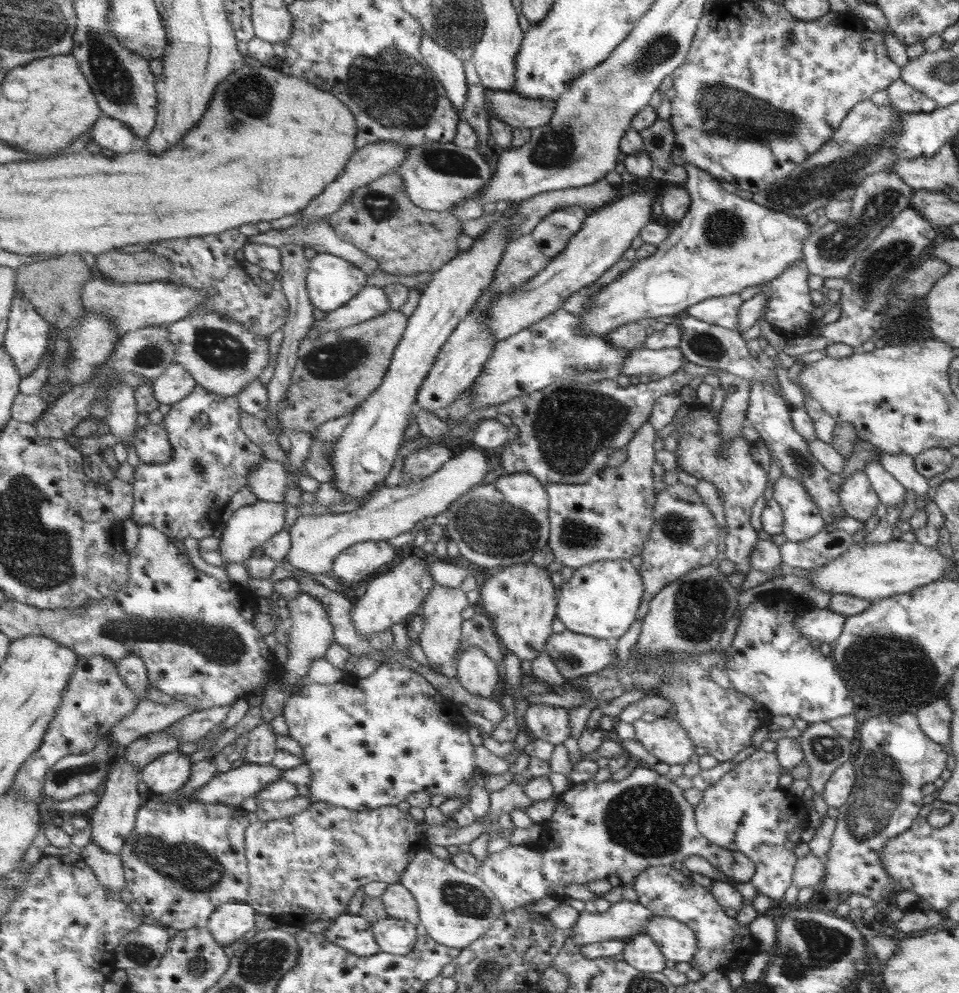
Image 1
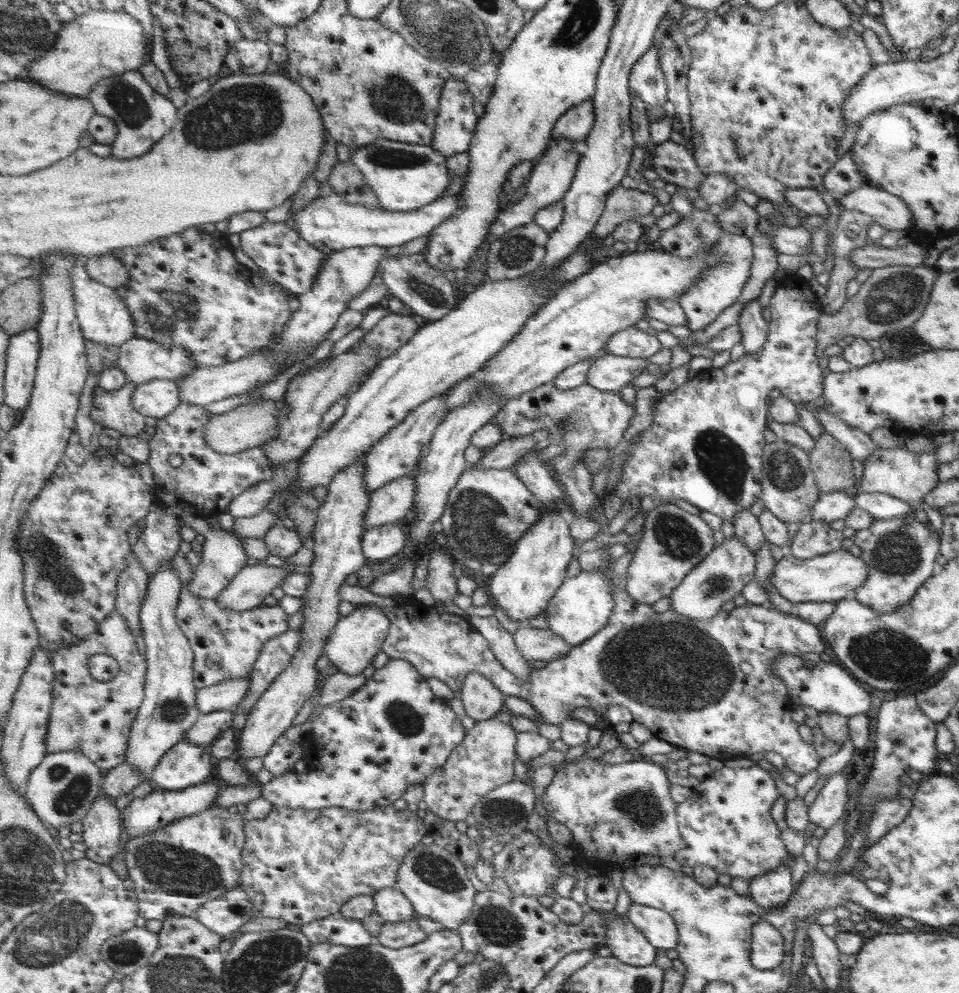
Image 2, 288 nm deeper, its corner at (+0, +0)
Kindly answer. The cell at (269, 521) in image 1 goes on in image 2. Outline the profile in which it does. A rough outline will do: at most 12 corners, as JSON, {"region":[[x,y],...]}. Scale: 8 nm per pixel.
{"region":[[183,514],[205,538],[191,592],[219,598],[247,568],[245,538]]}

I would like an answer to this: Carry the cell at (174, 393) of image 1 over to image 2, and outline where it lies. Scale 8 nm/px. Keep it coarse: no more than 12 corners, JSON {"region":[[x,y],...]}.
{"region":[[155,378],[135,394],[135,408],[157,420],[183,402],[179,382]]}

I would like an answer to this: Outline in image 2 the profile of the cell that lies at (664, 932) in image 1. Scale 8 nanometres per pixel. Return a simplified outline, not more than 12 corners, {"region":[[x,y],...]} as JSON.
{"region":[[631,904],[627,918],[651,946],[677,948],[667,912]]}

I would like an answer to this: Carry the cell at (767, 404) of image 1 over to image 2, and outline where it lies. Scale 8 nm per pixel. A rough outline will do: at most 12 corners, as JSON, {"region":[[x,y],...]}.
{"region":[[757,300],[739,314],[745,356],[757,354],[769,326],[761,318]]}

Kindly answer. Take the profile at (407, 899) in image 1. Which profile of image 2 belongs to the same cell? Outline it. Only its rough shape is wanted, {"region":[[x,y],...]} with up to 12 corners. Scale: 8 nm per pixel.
{"region":[[399,888],[375,894],[385,922],[417,918],[413,902]]}

